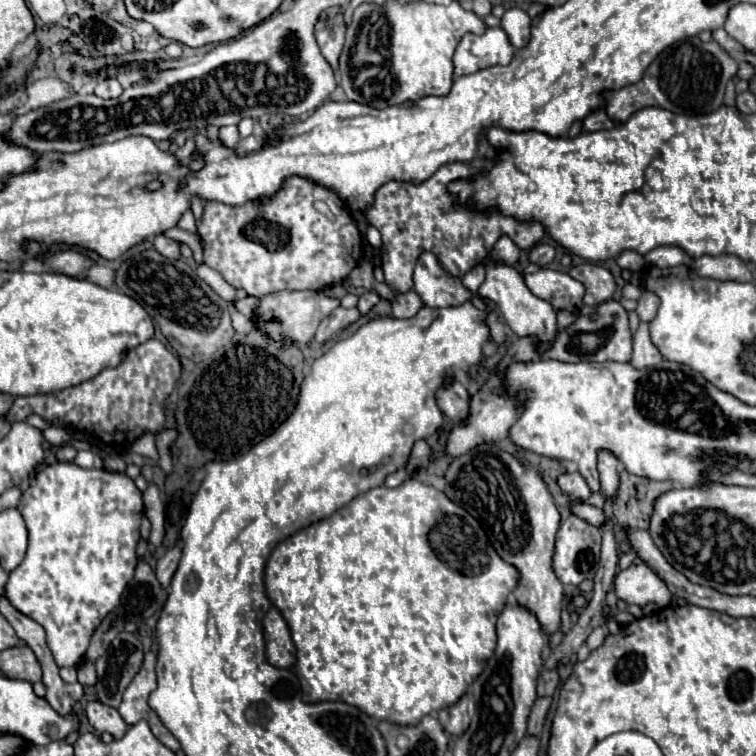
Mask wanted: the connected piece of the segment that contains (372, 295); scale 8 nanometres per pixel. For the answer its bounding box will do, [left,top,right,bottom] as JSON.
[358,292,380,316]

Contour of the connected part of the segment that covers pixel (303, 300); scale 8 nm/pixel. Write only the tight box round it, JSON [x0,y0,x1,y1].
[260,292,340,344]

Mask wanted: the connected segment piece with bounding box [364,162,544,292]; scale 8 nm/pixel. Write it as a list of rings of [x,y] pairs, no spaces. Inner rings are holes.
[[[448,162],[442,164],[428,180],[424,182],[398,182],[390,180],[380,186],[374,194],[374,202],[366,208],[366,220],[376,226],[382,234],[382,270],[386,284],[394,292],[410,292],[412,290],[412,272],[416,260],[424,252],[432,252],[440,266],[452,274],[462,278],[468,270],[482,264],[486,254],[492,250],[496,240],[506,234],[518,248],[532,248],[536,246],[542,236],[544,228],[536,222],[518,222],[510,216],[502,216],[496,210],[486,212],[472,212],[468,208],[454,208],[452,196],[446,190],[446,184],[458,178],[472,176],[480,172],[478,166],[466,166],[462,162]]]

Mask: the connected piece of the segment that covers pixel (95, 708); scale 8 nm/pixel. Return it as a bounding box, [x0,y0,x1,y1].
[86,702,128,740]

